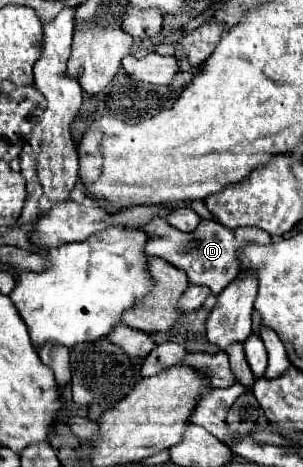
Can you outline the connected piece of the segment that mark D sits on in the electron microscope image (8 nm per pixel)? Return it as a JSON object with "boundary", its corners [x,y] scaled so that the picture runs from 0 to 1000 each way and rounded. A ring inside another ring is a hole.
{"boundary":[[[521,465],[502,469],[488,482],[475,482],[469,490],[502,503],[502,512],[482,520],[488,546],[535,550],[554,563],[581,567],[587,576],[607,576],[640,610],[686,610],[706,632],[719,632],[792,585],[785,542],[799,537],[799,529],[812,529],[818,520],[851,520],[851,525],[891,520],[891,503],[851,486],[752,490],[719,473],[680,473],[680,469],[634,499],[594,499],[587,490],[568,490],[548,473],[528,473]]]}

